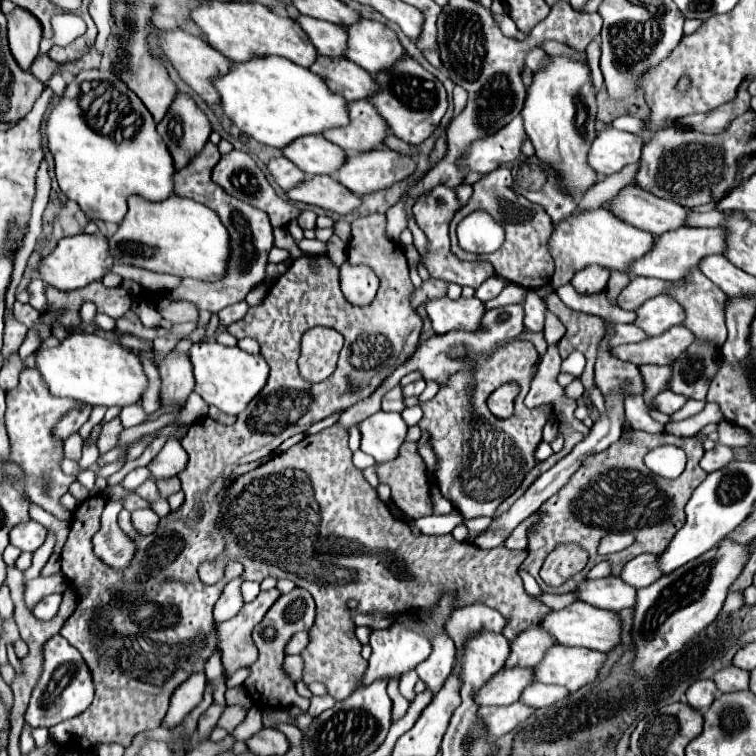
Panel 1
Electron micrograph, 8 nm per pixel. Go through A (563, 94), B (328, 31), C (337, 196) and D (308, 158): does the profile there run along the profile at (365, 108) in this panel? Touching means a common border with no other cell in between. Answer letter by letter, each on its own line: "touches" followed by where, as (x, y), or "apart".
A: apart
B: apart
C: apart
D: touches (334, 143)

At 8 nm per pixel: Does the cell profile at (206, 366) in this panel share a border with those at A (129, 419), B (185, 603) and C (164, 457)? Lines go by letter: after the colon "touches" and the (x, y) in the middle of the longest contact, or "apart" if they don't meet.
A: apart
B: touches (263, 386)
C: apart

